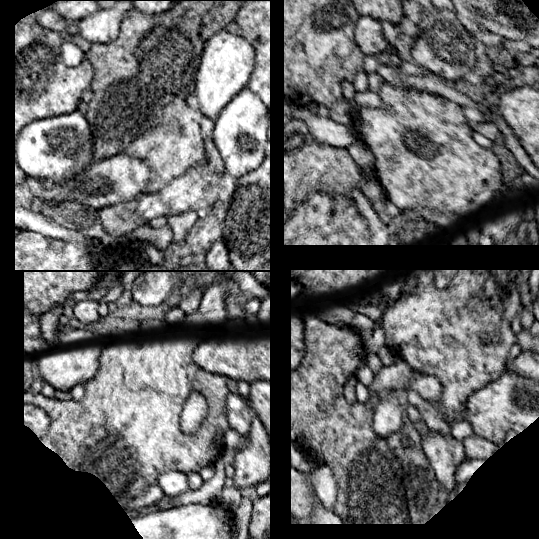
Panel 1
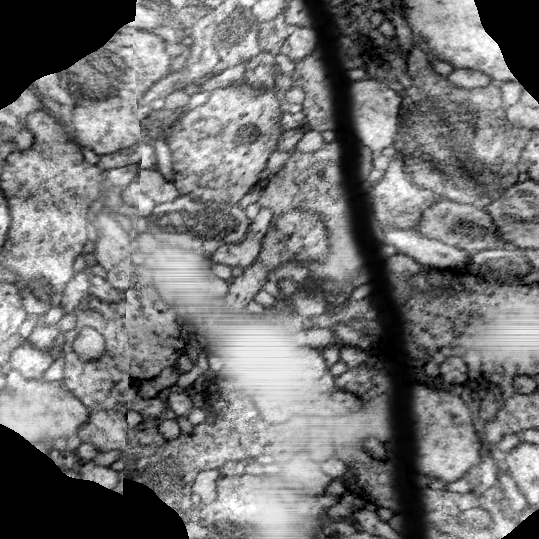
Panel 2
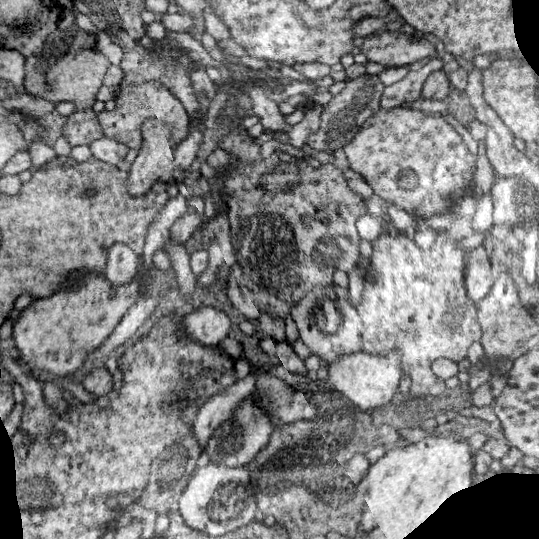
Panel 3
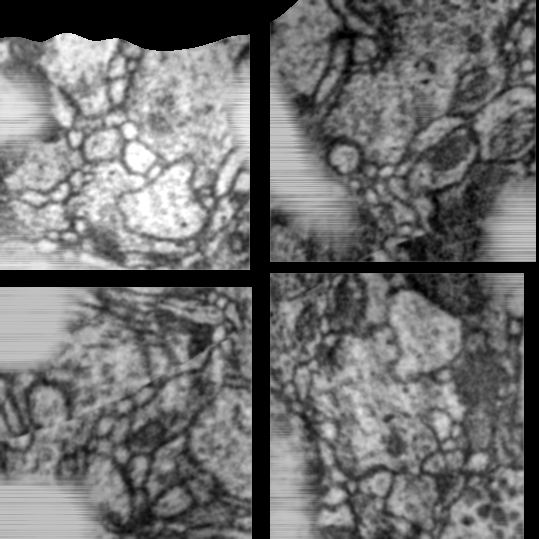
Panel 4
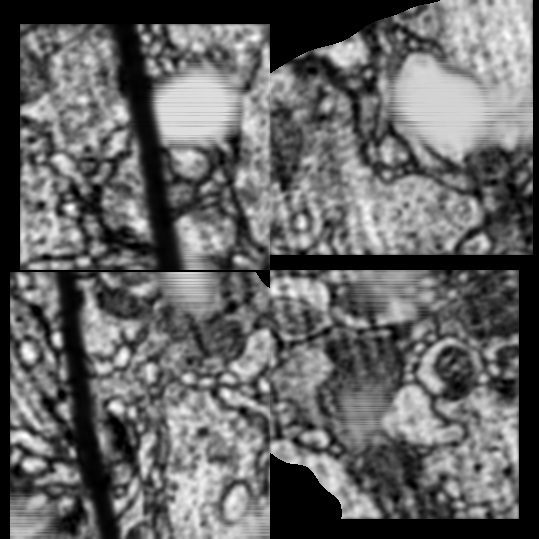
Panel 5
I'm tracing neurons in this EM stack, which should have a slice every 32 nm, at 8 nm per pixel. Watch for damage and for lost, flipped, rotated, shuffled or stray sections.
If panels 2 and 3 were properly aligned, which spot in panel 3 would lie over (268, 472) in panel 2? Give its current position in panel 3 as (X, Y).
(94, 103)

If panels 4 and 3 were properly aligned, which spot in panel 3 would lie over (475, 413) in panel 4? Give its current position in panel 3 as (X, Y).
(442, 399)

